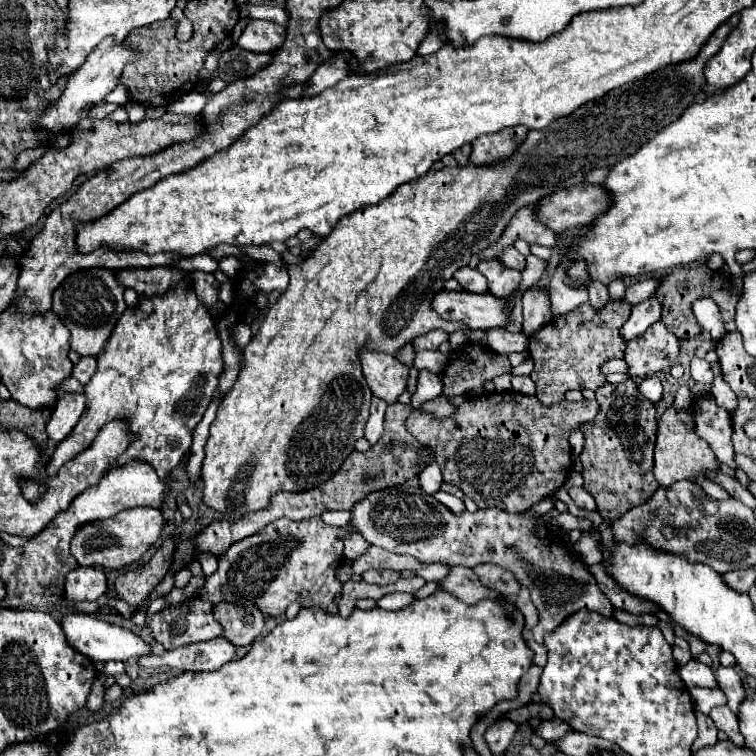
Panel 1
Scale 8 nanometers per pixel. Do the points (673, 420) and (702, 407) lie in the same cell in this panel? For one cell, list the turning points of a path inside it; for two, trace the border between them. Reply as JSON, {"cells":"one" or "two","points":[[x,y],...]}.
{"cells":"two","points":[[691,408],[694,417],[694,432],[709,444],[719,463]]}

